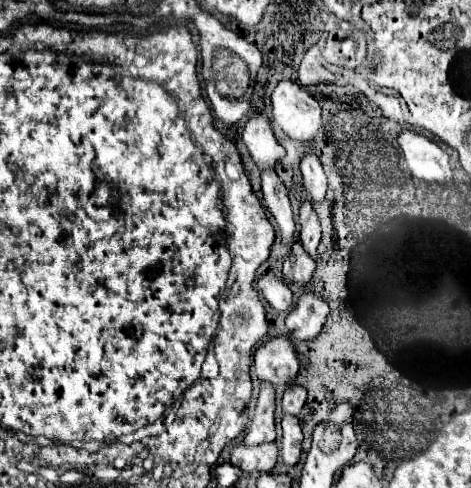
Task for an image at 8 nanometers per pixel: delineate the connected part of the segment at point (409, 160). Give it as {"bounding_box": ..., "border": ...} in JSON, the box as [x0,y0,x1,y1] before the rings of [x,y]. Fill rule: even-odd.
{"bounding_box":[398,130,454,184],"border":[[[404,130],[398,136],[398,144],[404,152],[404,160],[414,178],[424,182],[446,184],[454,180],[454,170],[450,164],[450,154],[436,142],[422,134]]]}

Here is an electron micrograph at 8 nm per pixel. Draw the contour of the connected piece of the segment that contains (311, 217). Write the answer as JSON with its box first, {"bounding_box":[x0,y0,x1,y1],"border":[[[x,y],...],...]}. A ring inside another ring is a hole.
{"bounding_box":[300,202,320,258],"border":[[[304,202],[300,208],[300,244],[312,258],[316,258],[318,242],[320,242],[320,222],[310,202]]]}

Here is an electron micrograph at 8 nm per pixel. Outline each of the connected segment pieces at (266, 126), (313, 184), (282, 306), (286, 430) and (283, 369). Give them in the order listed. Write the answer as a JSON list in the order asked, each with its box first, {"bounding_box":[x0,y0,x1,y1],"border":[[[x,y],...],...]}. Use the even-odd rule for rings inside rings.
[{"bounding_box":[242,116,284,172],"border":[[[256,116],[246,124],[246,128],[242,132],[242,140],[244,140],[254,164],[262,172],[274,170],[274,164],[284,156],[284,148],[276,142],[270,122],[264,116]]]},{"bounding_box":[302,154,326,202],"border":[[[306,154],[302,158],[302,178],[304,188],[312,202],[324,202],[326,198],[326,176],[322,170],[322,164],[316,154]]]},{"bounding_box":[256,274,292,312],"border":[[[262,274],[262,278],[256,282],[256,290],[276,312],[292,312],[292,292],[284,280],[276,278],[274,274]]]},{"bounding_box":[280,418,302,466],"border":[[[282,418],[282,442],[280,454],[286,466],[294,466],[302,454],[302,430],[298,418]]]},{"bounding_box":[254,336,298,386],"border":[[[282,336],[282,338],[272,338],[270,342],[266,342],[264,346],[260,346],[254,354],[254,374],[260,382],[270,382],[272,386],[288,386],[294,382],[296,374],[298,374],[298,358],[296,358],[296,350],[290,342],[290,338]]]}]

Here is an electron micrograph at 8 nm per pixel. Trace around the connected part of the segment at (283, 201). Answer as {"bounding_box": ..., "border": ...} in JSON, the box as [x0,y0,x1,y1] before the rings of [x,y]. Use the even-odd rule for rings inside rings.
{"bounding_box":[262,172,296,244],"border":[[[274,172],[262,174],[262,194],[264,194],[264,202],[266,202],[268,212],[272,214],[274,222],[278,224],[282,244],[290,244],[296,226],[294,226],[294,220],[292,220],[288,190]]]}

